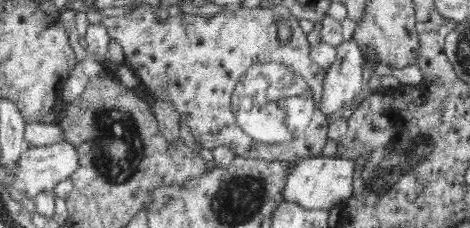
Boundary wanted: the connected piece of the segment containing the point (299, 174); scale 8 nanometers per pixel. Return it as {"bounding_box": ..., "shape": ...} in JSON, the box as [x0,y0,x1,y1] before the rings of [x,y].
{"bounding_box":[281,155,354,212],"shape":[[[339,155],[299,159],[287,176],[281,190],[281,198],[285,202],[293,202],[306,210],[328,212],[338,204],[343,205],[347,198],[352,197],[352,184],[354,184],[352,176],[354,176],[354,160],[352,159],[342,159]]]}

